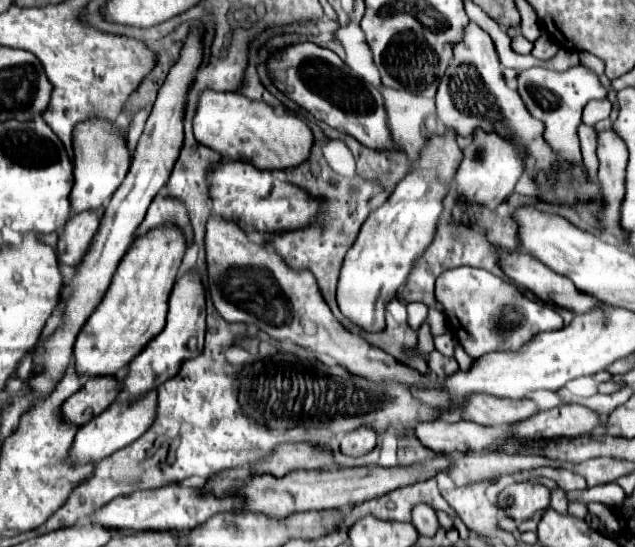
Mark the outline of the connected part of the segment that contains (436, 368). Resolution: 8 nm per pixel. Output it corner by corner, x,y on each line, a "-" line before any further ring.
433,350
433,352
429,354
429,368
437,374
437,378
451,376
453,372
459,370
455,358
447,358
447,356
443,356
443,354
437,352
437,350

